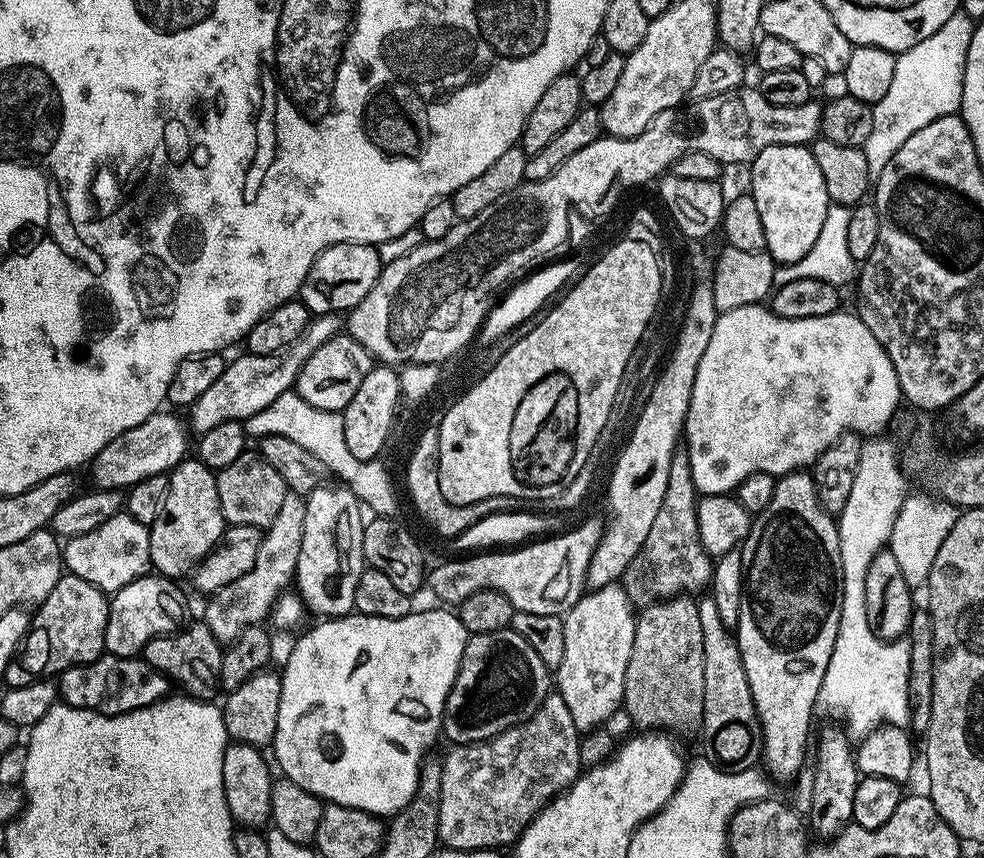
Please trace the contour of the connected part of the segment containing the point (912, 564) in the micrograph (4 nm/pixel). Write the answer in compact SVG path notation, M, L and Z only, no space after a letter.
M913 493L904 500L902 508L894 520L888 550L894 554L898 566L901 567L902 574L905 575L907 584L914 590L919 589L919 586L923 587L927 583L934 559L937 558L938 551L946 540L947 534L950 534L953 530L961 511L952 503L932 496L928 498Z

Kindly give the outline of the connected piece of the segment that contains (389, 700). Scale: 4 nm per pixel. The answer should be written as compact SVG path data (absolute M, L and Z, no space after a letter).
M444 606L428 608L425 612L413 610L402 618L378 618L349 614L325 619L317 628L309 630L305 636L296 640L288 661L282 667L282 698L278 702L278 730L274 734L270 748L276 751L276 760L285 777L293 780L302 790L319 796L330 804L341 804L358 810L366 810L371 816L391 818L401 812L416 796L416 788L420 785L420 766L426 759L428 747L441 735L444 726L444 707L446 698L454 686L454 678L458 674L458 666L462 662L462 650L466 650L466 642L470 633L464 629L459 615Z

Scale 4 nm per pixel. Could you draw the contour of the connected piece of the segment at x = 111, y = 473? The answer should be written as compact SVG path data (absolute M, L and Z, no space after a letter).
M161 410L155 412L146 422L138 422L134 430L118 434L114 442L106 442L102 450L90 461L93 485L96 488L127 490L132 485L142 482L142 478L163 476L172 471L190 452L190 428L175 416L175 411Z

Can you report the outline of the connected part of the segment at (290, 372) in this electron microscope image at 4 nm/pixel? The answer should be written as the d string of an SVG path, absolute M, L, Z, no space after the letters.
M313 315L308 321L306 330L297 340L290 342L287 348L274 354L261 356L243 354L244 356L238 357L237 360L229 359L224 365L222 374L209 386L206 394L202 394L202 398L198 398L198 402L191 405L191 431L199 434L211 430L214 426L219 426L221 422L231 420L247 422L254 414L258 414L258 410L266 410L266 406L270 406L270 402L274 402L278 394L293 391L306 358L310 358L310 354L314 354L314 350L318 350L322 342L341 335L341 332L342 320L339 315Z

